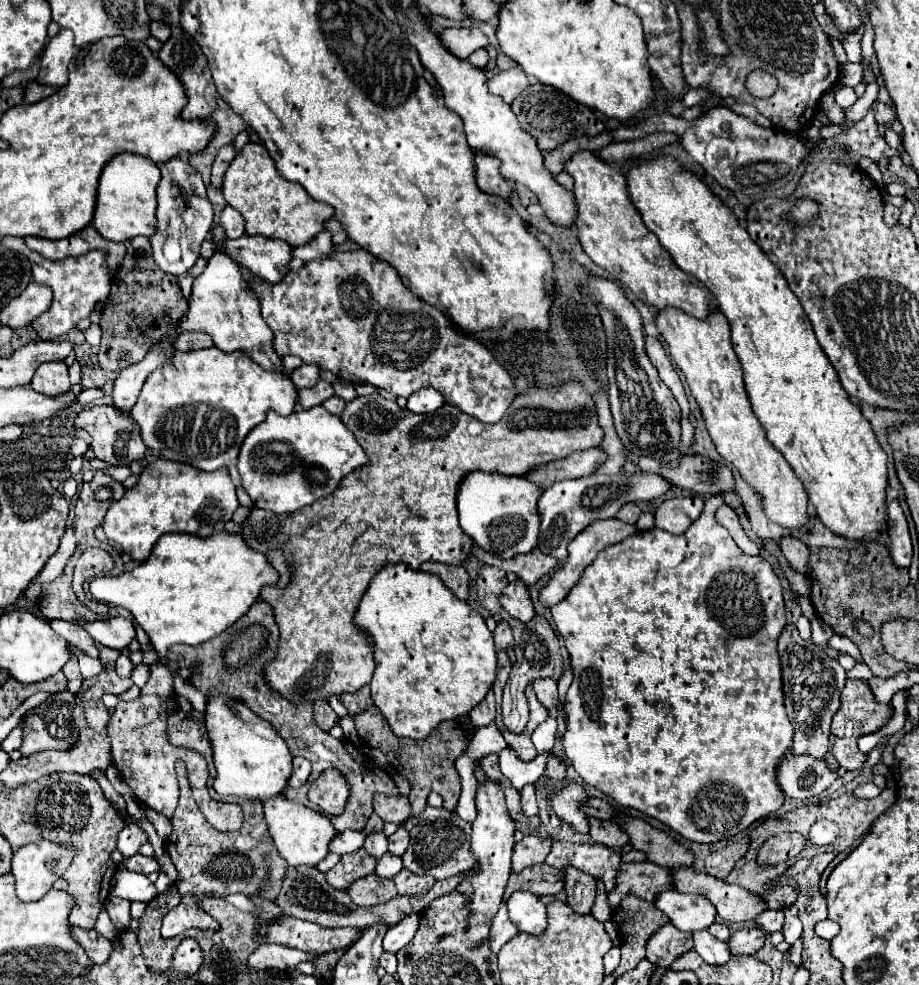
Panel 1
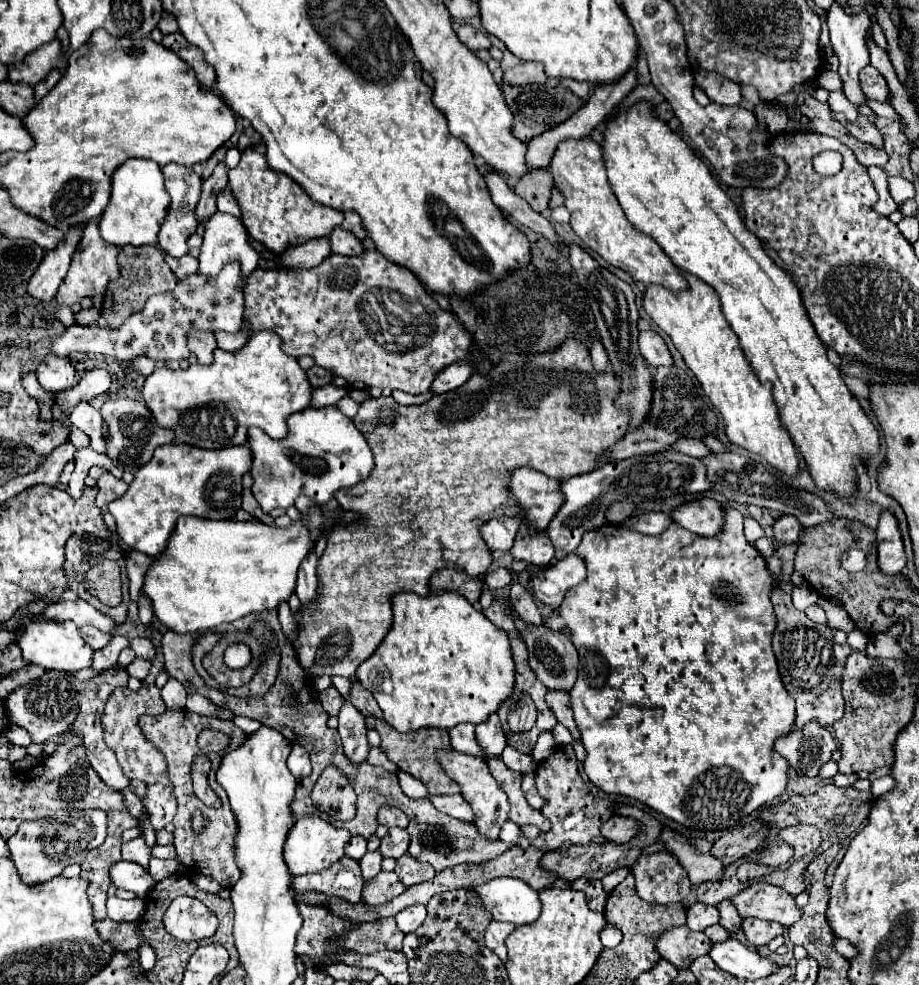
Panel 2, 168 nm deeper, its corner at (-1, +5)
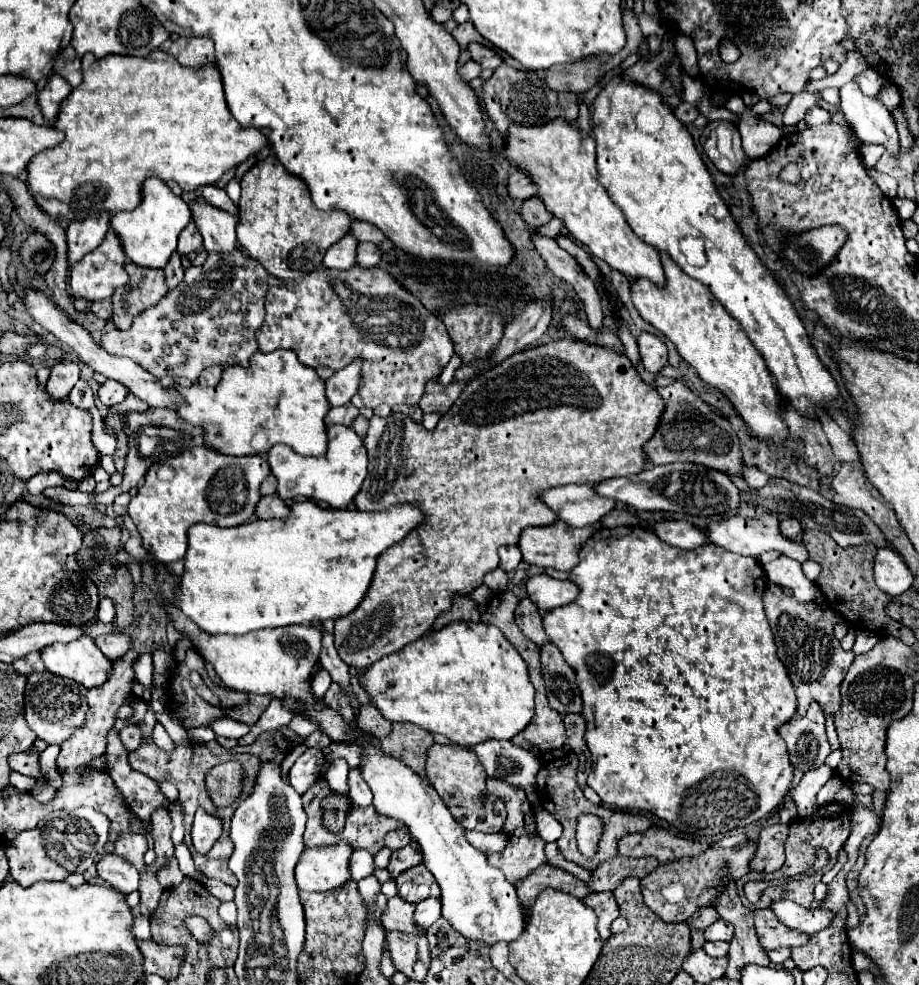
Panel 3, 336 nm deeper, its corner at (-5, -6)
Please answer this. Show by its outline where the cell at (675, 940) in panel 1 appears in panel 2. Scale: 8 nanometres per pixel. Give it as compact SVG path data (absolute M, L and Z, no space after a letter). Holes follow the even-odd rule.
M676 926L658 938L656 950L676 968L688 968L694 958L708 954L710 940L704 932L694 932L688 926Z

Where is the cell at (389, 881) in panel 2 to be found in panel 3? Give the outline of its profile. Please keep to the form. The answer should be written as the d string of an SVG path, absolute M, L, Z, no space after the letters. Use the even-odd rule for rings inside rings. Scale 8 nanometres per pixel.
M402 897L388 899L386 911L382 915L382 925L388 931L402 931L402 933L412 933L412 935L426 933L414 921L414 907L416 907L414 903L402 901Z

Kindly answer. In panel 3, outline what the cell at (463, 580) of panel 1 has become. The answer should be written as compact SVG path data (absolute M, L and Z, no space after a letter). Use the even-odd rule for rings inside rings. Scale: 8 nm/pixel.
M460 595L454 597L452 609L436 617L434 631L442 629L442 627L446 627L448 623L454 623L454 621L474 621L474 623L480 621L480 613L476 609L476 603L470 597L460 597Z

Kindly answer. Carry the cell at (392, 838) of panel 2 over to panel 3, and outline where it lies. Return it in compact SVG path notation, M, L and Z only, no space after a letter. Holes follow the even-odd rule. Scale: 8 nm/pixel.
M404 847L404 849L398 849L392 853L390 857L390 865L388 865L388 871L392 877L398 877L402 871L410 869L410 867L416 867L422 863L422 855L418 855L418 851L414 847Z

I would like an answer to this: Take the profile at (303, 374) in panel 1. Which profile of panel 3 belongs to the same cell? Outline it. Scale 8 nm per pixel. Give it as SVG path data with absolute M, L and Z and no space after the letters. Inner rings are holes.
M352 361L350 365L346 365L346 369L336 371L326 381L326 397L332 403L332 407L350 403L350 399L358 393L360 369L362 369L362 361Z

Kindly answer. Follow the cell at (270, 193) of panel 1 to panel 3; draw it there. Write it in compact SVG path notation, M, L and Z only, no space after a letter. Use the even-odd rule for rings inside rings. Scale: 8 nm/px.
M268 153L240 181L242 197L238 203L238 243L250 257L258 259L266 271L282 281L296 281L320 269L330 245L340 241L352 225L348 213L320 211L310 197L306 183L290 175L274 153Z

